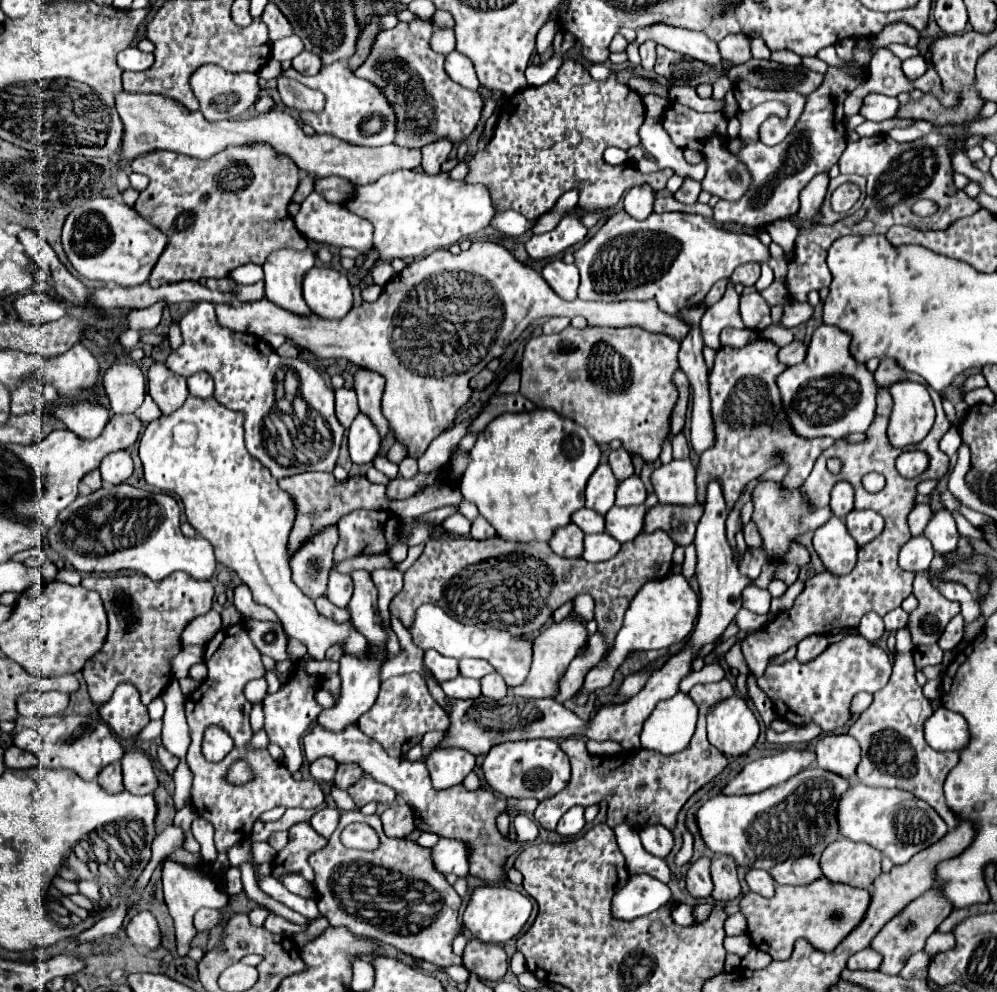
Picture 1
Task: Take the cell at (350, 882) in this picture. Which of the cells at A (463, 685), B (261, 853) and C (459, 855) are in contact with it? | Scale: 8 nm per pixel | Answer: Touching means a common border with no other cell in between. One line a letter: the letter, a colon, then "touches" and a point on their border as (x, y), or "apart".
A: apart
B: apart
C: touches (433, 865)

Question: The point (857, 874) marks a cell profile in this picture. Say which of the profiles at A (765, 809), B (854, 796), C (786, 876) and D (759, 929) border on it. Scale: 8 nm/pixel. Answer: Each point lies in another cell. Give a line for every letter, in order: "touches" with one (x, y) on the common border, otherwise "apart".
A: touches (827, 845)
B: touches (865, 843)
C: touches (819, 866)
D: touches (845, 883)

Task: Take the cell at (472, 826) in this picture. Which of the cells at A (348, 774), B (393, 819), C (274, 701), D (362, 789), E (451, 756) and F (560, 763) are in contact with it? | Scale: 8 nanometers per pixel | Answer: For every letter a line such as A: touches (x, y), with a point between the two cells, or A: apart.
A: touches (352, 762)
B: touches (411, 811)
C: touches (302, 738)
D: touches (381, 782)
E: touches (433, 784)
F: touches (494, 791)

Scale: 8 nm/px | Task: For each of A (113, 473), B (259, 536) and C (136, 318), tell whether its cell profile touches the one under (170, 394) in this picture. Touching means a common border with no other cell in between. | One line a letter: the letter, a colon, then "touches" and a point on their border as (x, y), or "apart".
A: apart
B: touches (176, 409)
C: apart

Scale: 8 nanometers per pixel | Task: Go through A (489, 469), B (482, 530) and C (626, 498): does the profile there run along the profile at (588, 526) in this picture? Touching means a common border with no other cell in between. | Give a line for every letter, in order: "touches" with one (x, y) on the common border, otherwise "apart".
A: touches (575, 512)
B: apart
C: apart

